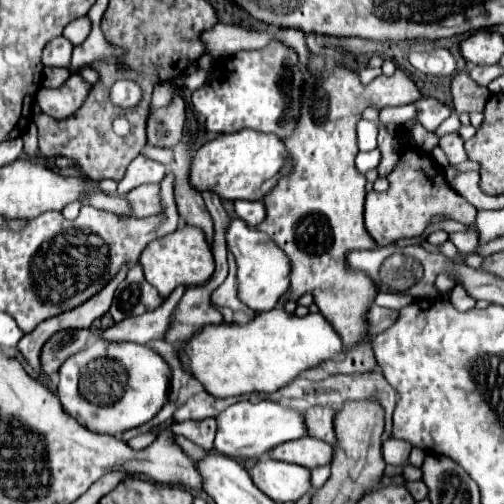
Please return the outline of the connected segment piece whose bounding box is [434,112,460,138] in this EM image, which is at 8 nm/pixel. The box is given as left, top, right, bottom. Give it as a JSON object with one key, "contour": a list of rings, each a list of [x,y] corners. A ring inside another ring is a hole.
{"contour":[[[452,112],[452,116],[450,118],[446,118],[438,128],[436,128],[436,136],[440,138],[442,134],[452,134],[452,132],[456,132],[460,128],[460,120],[458,120],[458,114],[456,112]]]}

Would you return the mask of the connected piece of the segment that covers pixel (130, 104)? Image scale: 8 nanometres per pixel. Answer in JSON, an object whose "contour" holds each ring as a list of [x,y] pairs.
{"contour":[[[118,80],[110,88],[110,102],[118,108],[134,108],[142,100],[142,88],[130,80]]]}

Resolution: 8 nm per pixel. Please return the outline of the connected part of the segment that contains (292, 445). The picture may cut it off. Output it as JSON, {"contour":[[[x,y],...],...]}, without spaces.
{"contour":[[[304,436],[304,438],[298,438],[298,440],[272,448],[268,452],[268,456],[274,460],[300,464],[300,466],[312,470],[314,466],[326,466],[332,462],[334,446],[330,446],[318,438],[312,438],[312,436]]]}

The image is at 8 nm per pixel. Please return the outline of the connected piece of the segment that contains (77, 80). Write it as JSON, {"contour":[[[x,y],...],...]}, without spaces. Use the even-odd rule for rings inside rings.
{"contour":[[[78,74],[70,76],[60,88],[42,88],[36,94],[36,102],[42,112],[50,114],[52,118],[68,118],[74,114],[84,98],[88,96],[90,84],[86,84]]]}

